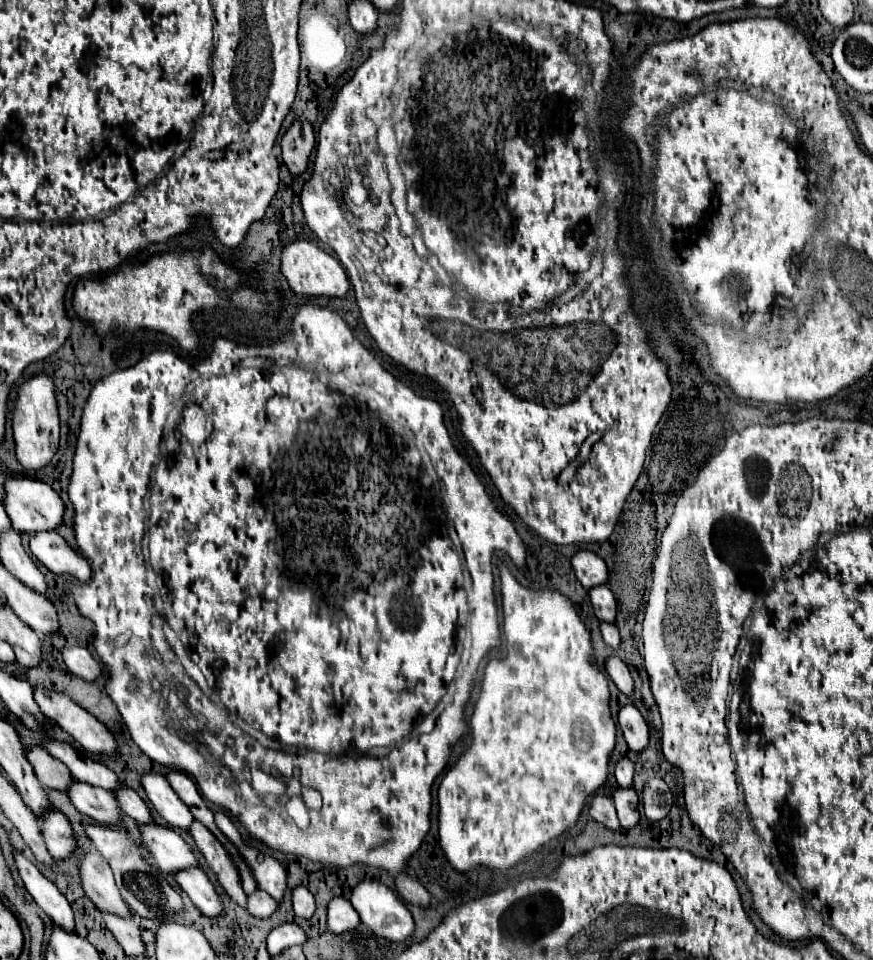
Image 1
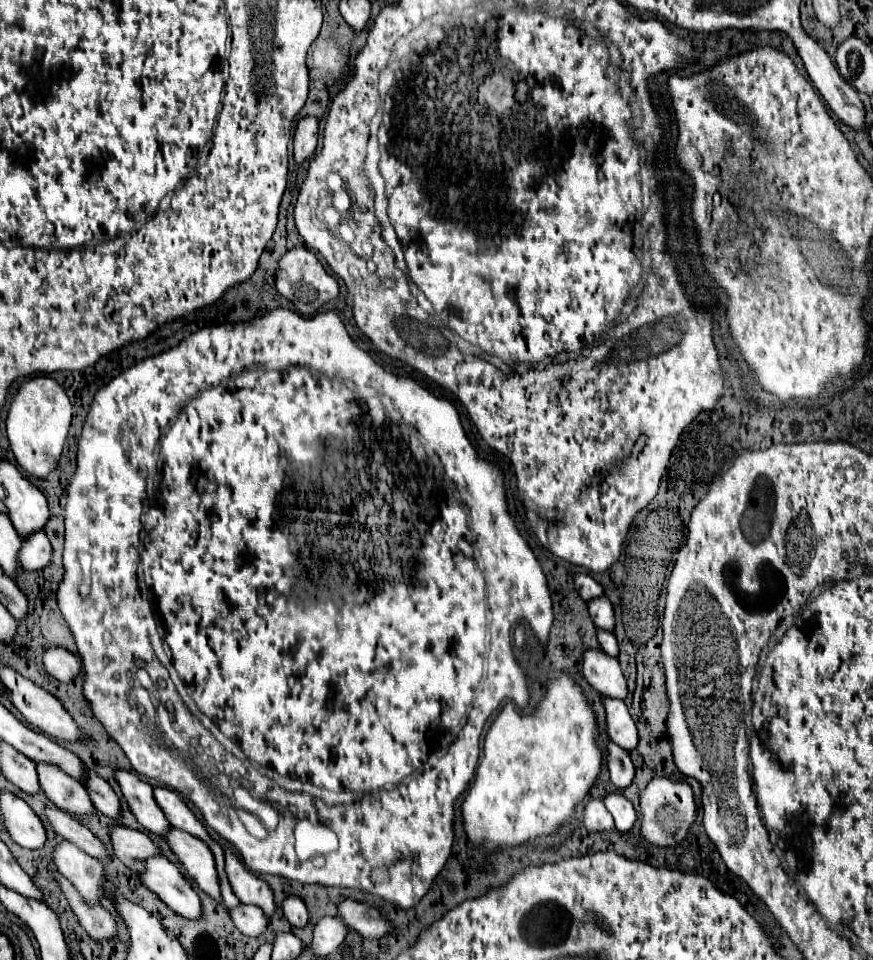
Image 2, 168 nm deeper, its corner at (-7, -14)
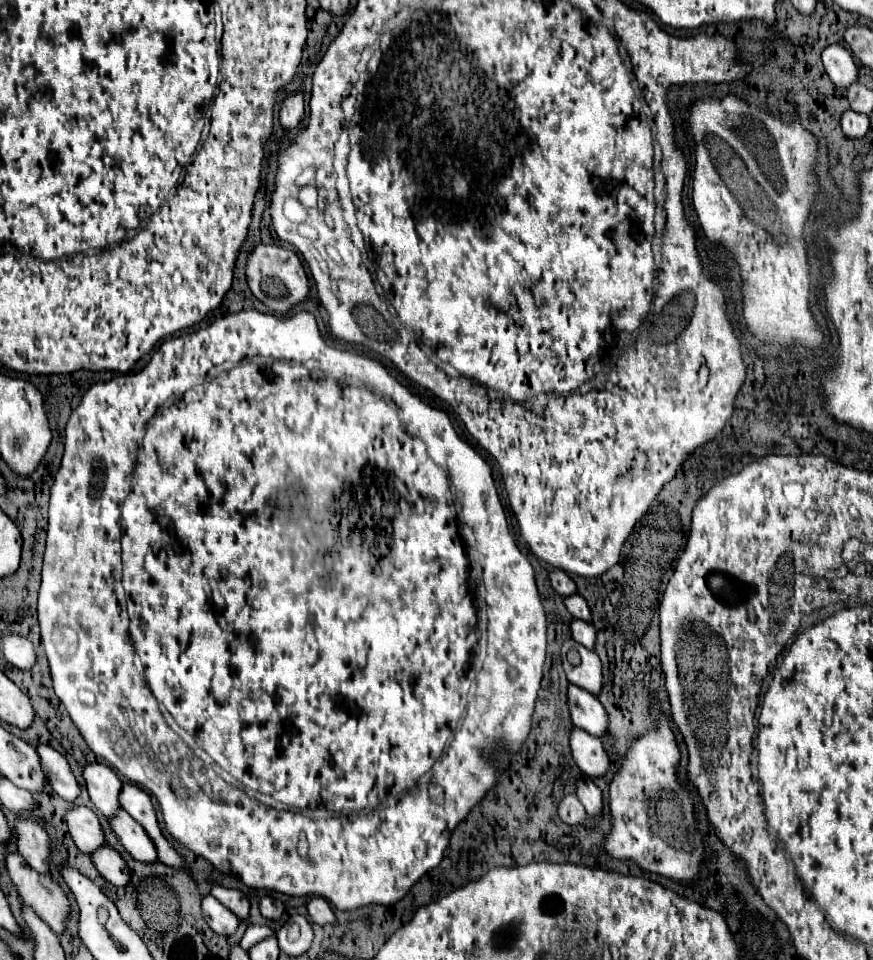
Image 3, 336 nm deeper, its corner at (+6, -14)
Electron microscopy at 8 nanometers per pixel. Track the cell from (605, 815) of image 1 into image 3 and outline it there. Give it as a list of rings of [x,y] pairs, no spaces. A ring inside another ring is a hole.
[[[566,795],[558,803],[558,815],[566,825],[578,825],[586,819],[586,811],[584,811],[582,803],[576,799],[576,795]]]

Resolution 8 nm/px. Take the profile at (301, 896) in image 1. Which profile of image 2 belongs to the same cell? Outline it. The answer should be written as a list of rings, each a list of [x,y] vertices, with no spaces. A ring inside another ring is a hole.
[[[295,895],[287,897],[283,901],[283,913],[293,927],[305,927],[309,923],[309,911],[301,897],[295,897]]]

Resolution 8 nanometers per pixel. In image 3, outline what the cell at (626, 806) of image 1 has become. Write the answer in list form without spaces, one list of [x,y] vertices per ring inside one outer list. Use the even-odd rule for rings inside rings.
[[[590,777],[576,781],[576,797],[580,799],[580,803],[584,805],[584,809],[586,809],[586,813],[588,813],[590,817],[602,813],[602,793],[600,793],[600,789],[592,783]]]

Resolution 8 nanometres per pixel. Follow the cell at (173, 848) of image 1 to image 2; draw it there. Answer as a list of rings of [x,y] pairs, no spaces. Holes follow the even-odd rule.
[[[117,825],[111,829],[111,841],[115,855],[137,873],[145,871],[147,859],[161,857],[161,847],[145,831]]]

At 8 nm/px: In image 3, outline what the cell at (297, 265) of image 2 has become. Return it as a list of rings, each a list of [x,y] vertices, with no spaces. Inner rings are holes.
[[[258,243],[246,259],[246,281],[252,295],[262,301],[266,307],[278,313],[288,313],[296,303],[308,297],[310,285],[306,271],[298,259],[298,255],[280,245],[264,245]]]

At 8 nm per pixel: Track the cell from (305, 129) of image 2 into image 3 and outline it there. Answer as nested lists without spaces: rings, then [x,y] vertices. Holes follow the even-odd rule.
[[[302,93],[288,95],[282,101],[282,107],[280,107],[280,123],[286,129],[294,129],[294,127],[298,127],[302,117],[304,117],[304,99],[302,99]]]

